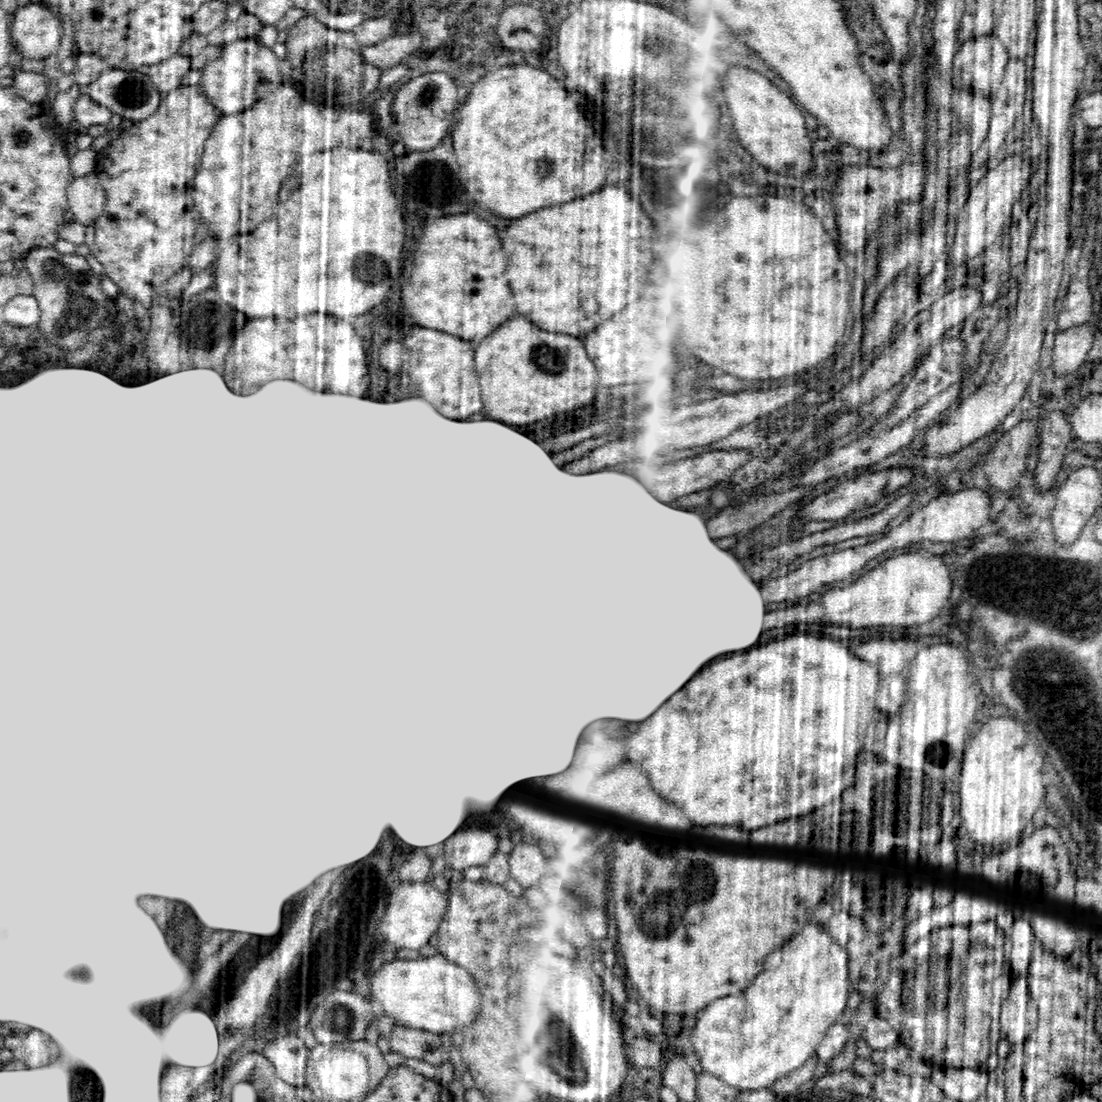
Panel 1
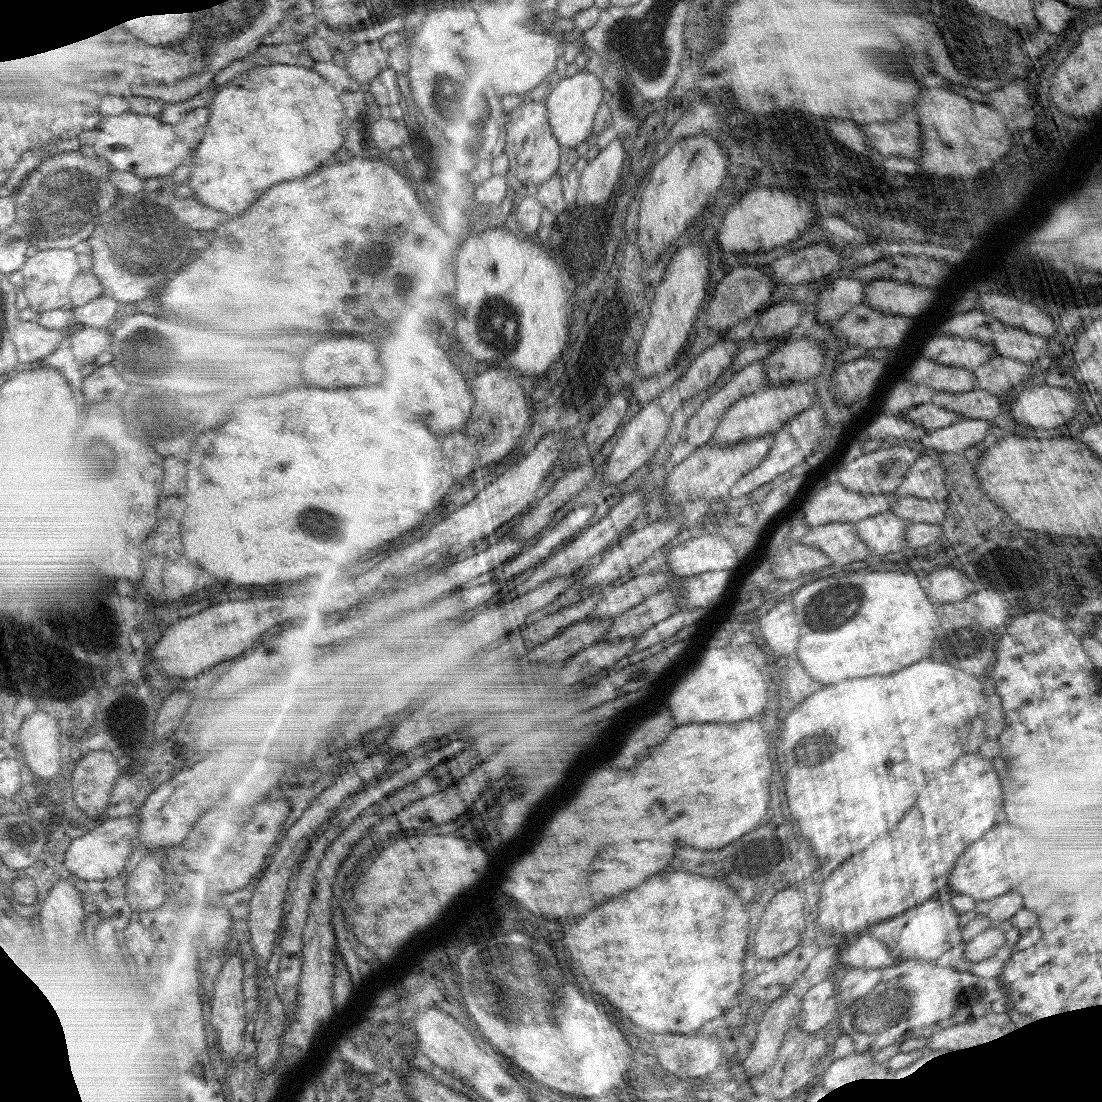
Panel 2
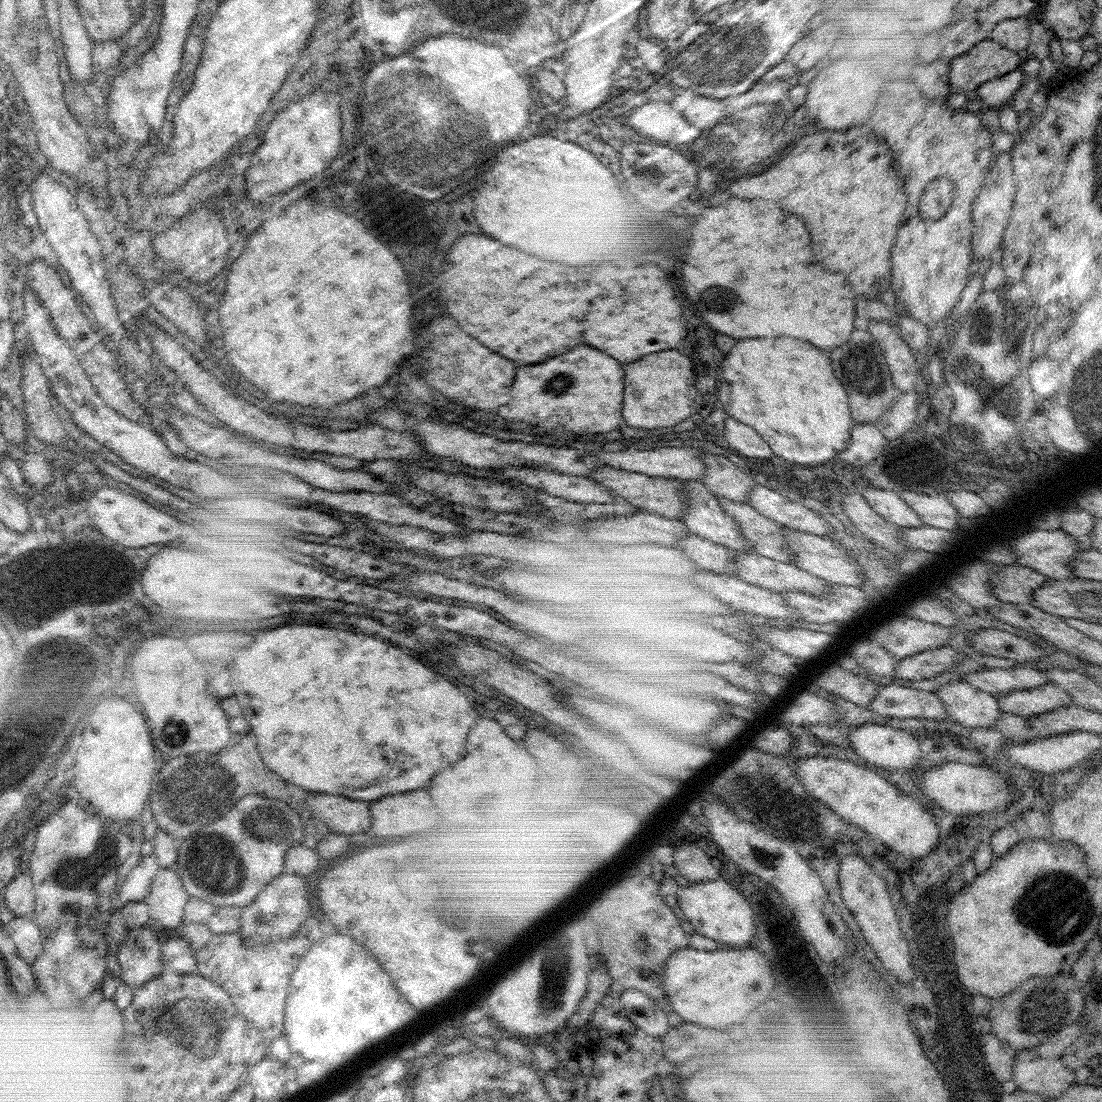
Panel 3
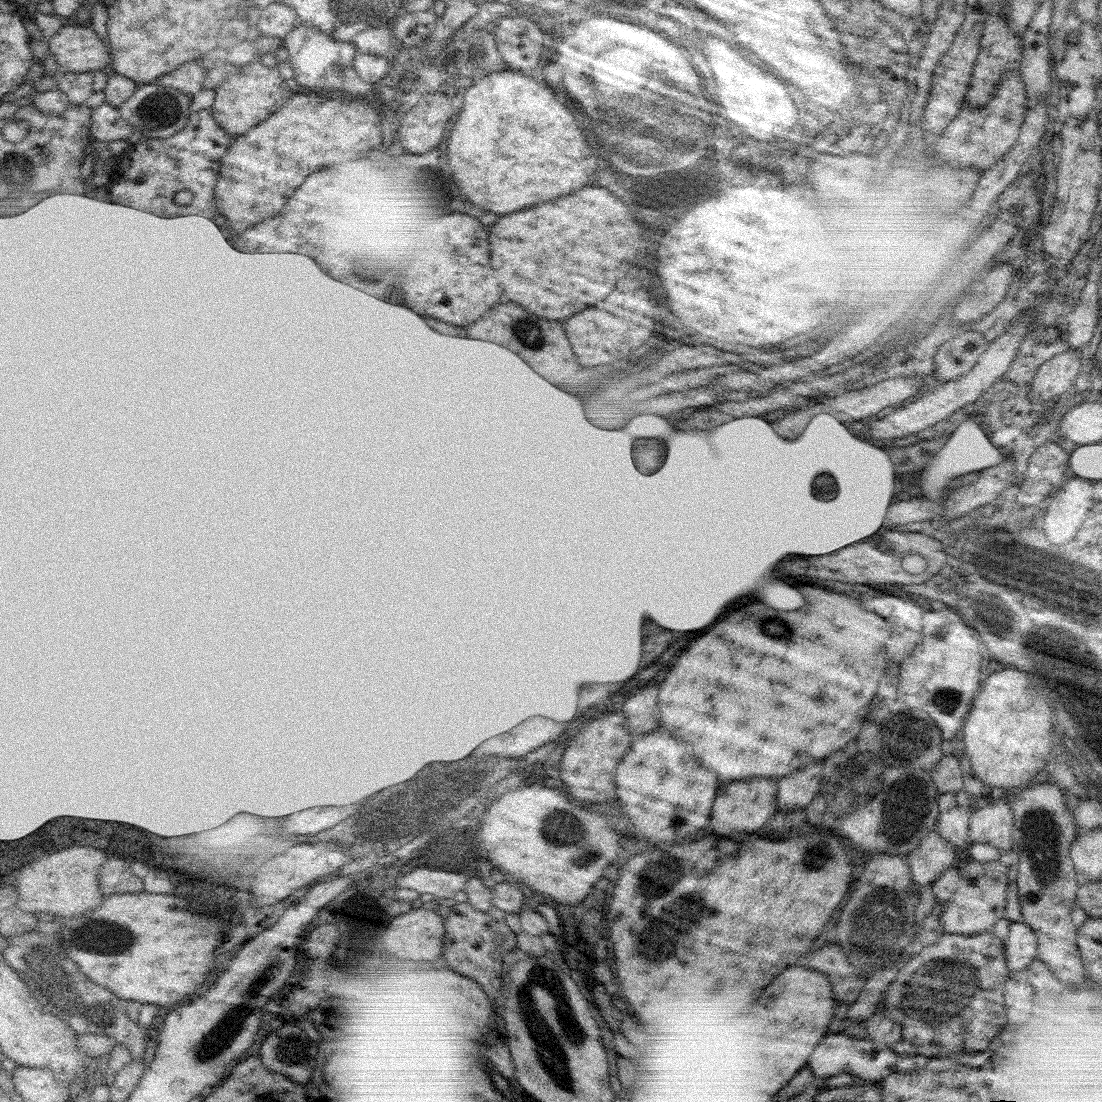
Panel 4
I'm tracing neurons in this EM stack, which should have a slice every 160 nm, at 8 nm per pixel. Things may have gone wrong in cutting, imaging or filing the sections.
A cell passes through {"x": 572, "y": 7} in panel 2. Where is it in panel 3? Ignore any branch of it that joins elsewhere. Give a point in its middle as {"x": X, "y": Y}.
{"x": 691, "y": 1040}

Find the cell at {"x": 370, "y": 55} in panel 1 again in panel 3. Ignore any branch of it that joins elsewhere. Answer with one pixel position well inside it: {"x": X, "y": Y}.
{"x": 659, "y": 120}

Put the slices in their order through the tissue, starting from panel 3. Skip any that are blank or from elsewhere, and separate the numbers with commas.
3, 1, 4, 2

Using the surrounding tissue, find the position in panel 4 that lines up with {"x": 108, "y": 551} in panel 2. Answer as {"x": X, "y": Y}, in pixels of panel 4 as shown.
{"x": 952, "y": 639}

